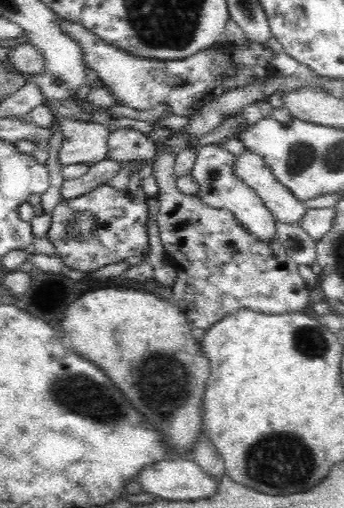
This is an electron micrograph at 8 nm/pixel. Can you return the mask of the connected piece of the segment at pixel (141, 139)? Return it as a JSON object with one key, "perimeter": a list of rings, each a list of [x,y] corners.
{"perimeter":[[[131,127],[118,128],[109,136],[107,158],[119,162],[140,161],[153,163],[156,155],[155,142],[147,135]]]}

